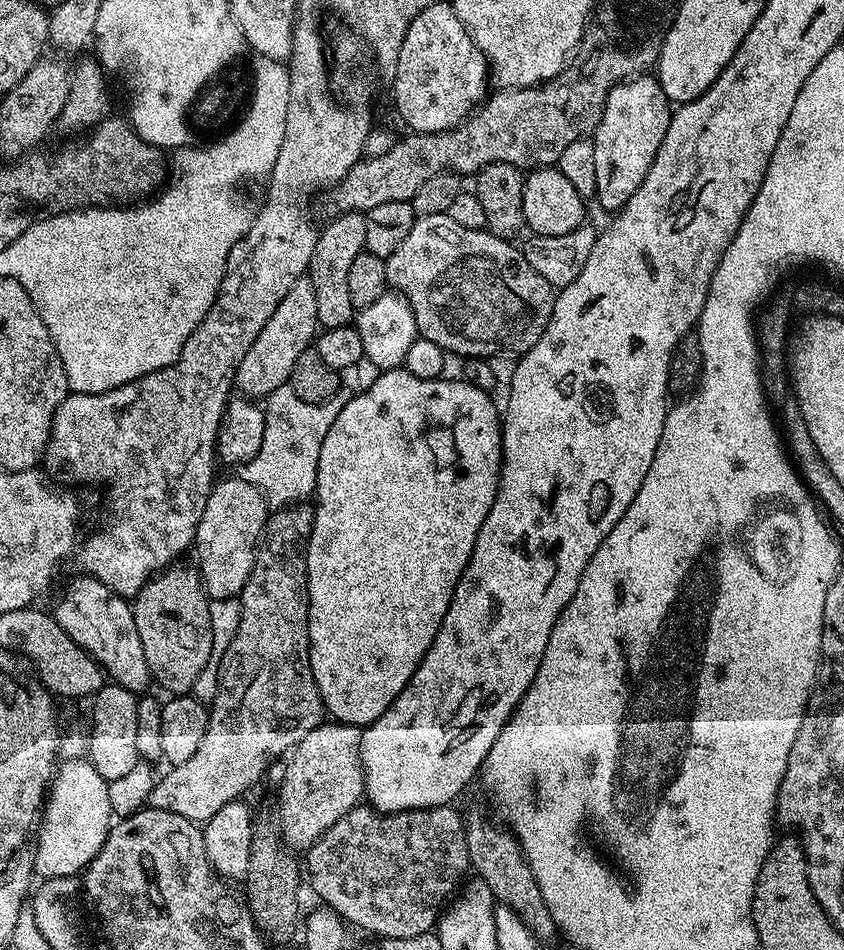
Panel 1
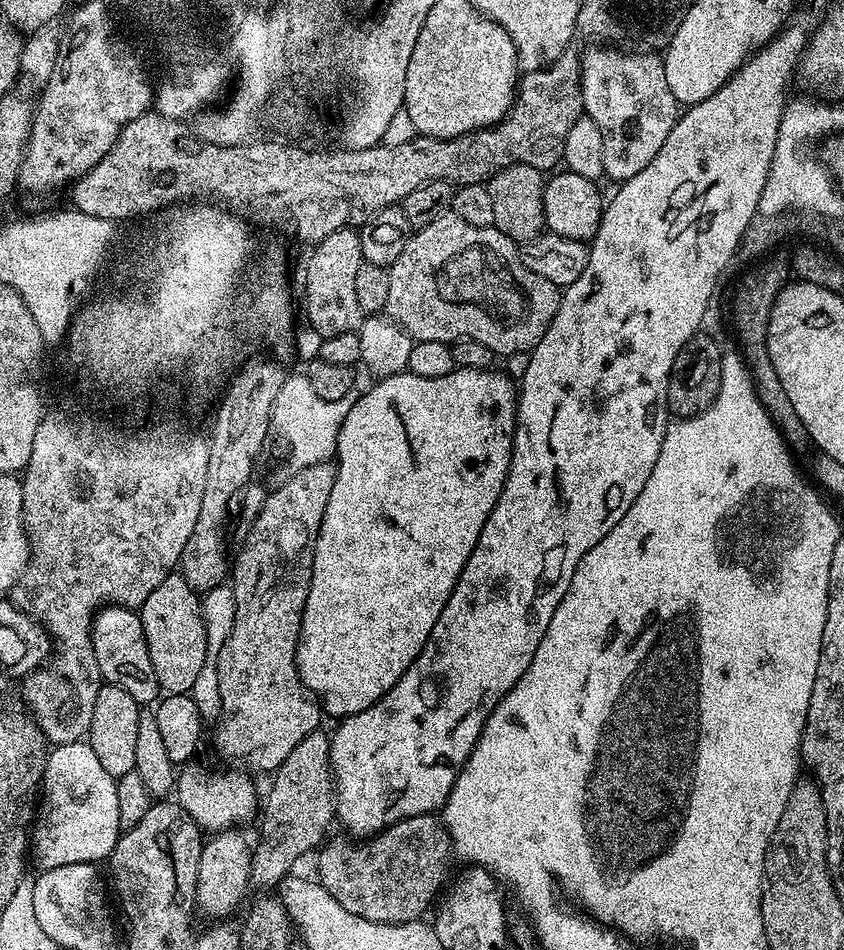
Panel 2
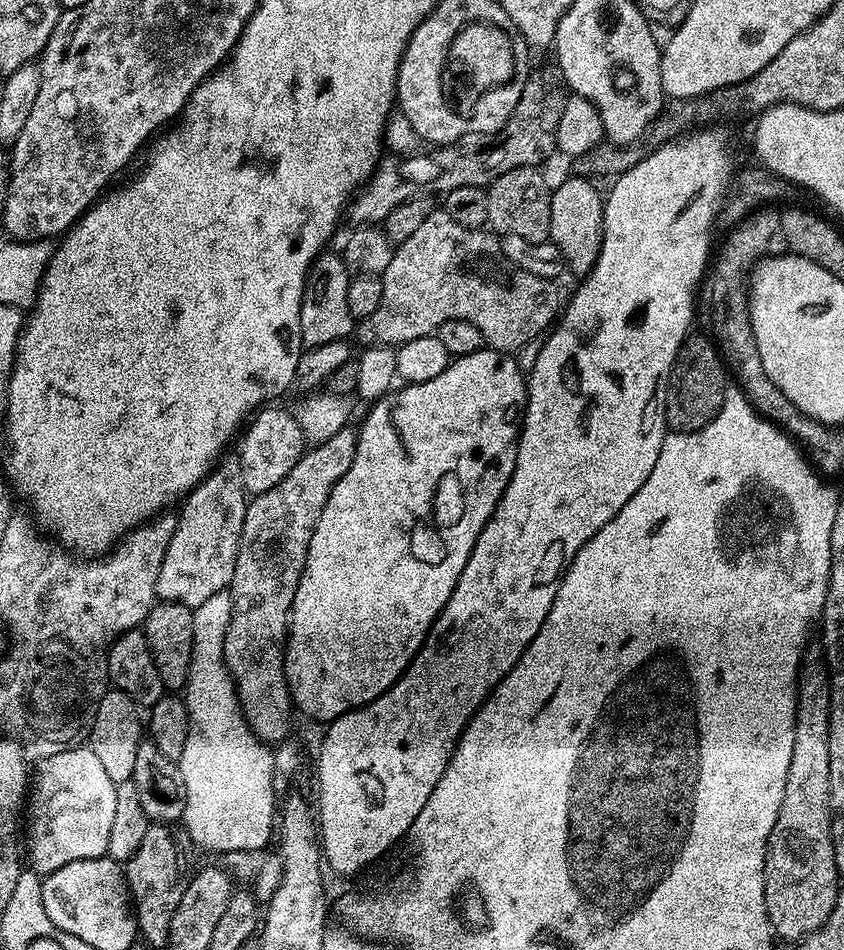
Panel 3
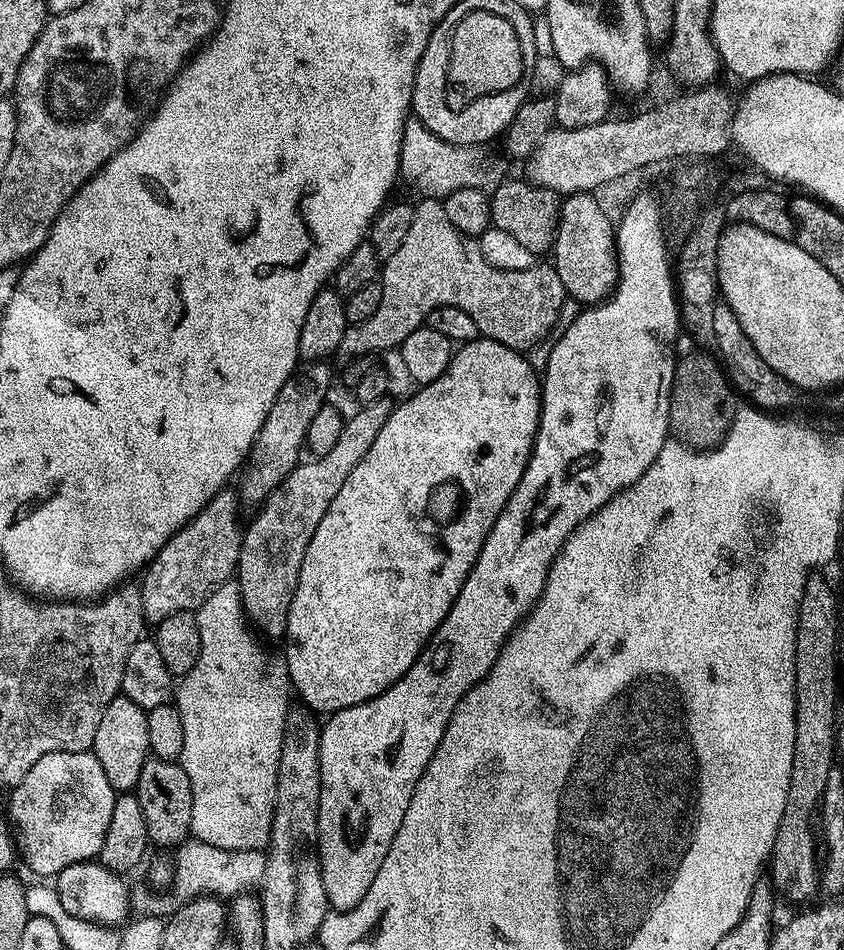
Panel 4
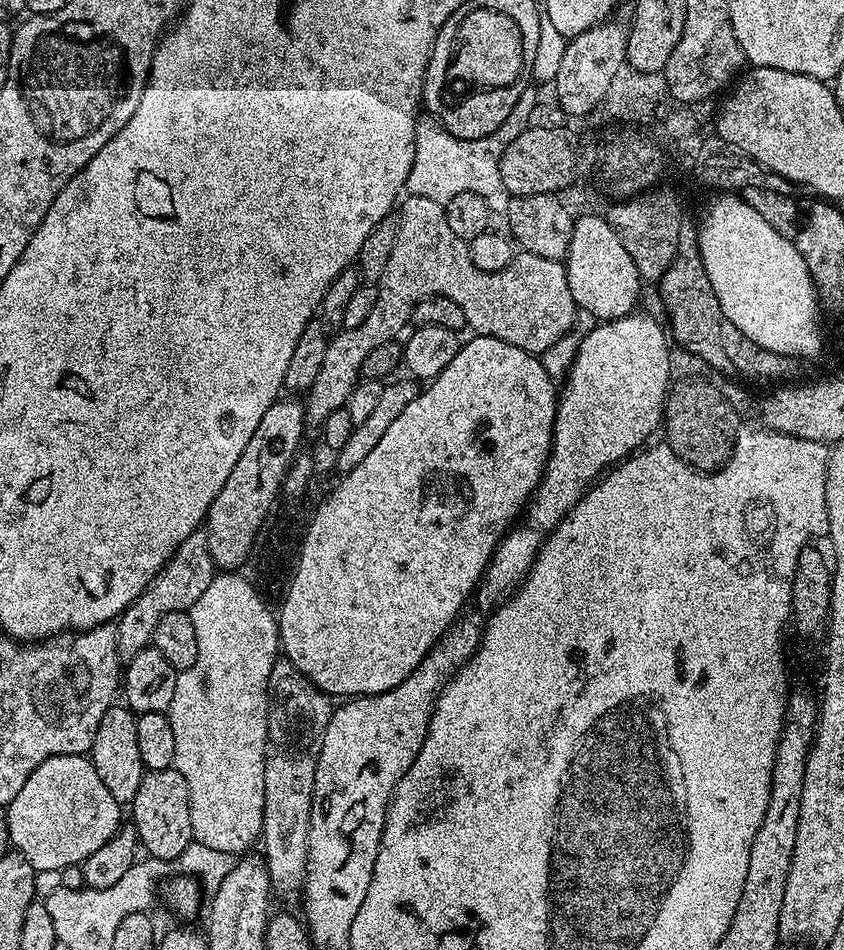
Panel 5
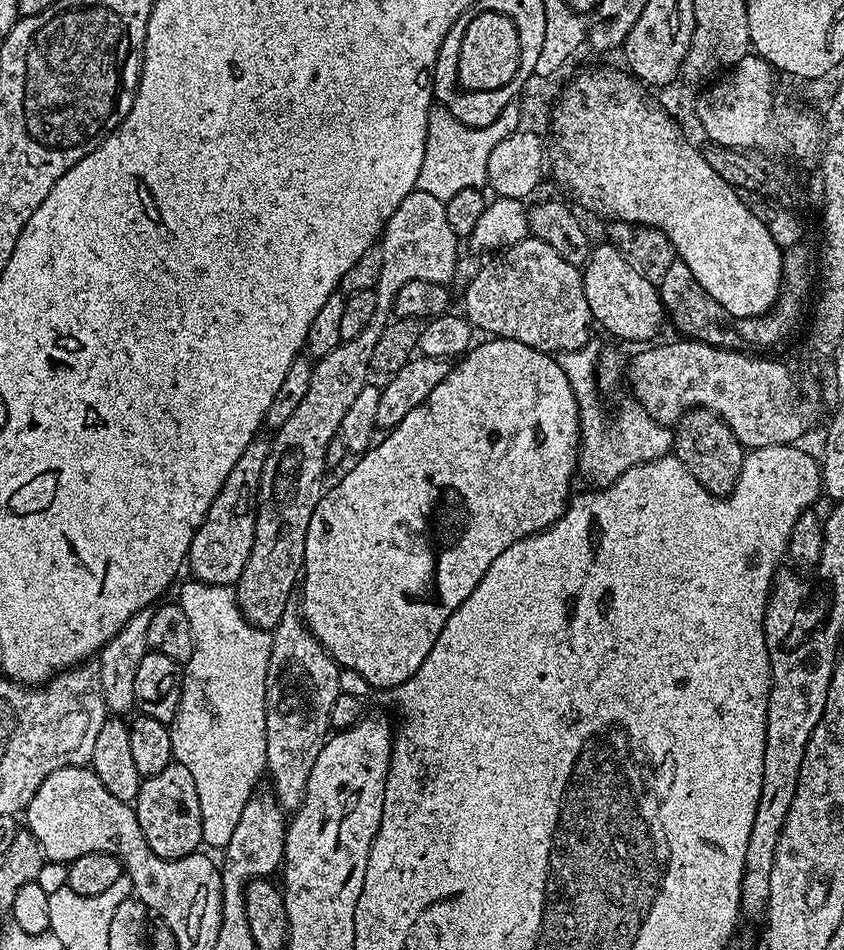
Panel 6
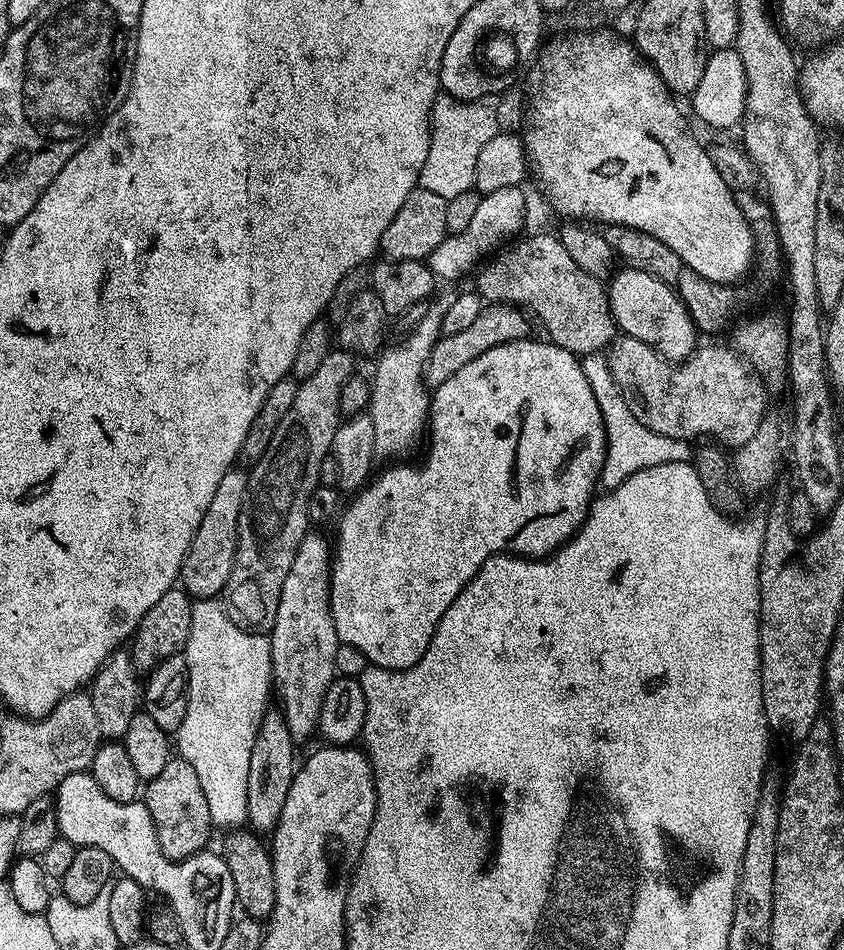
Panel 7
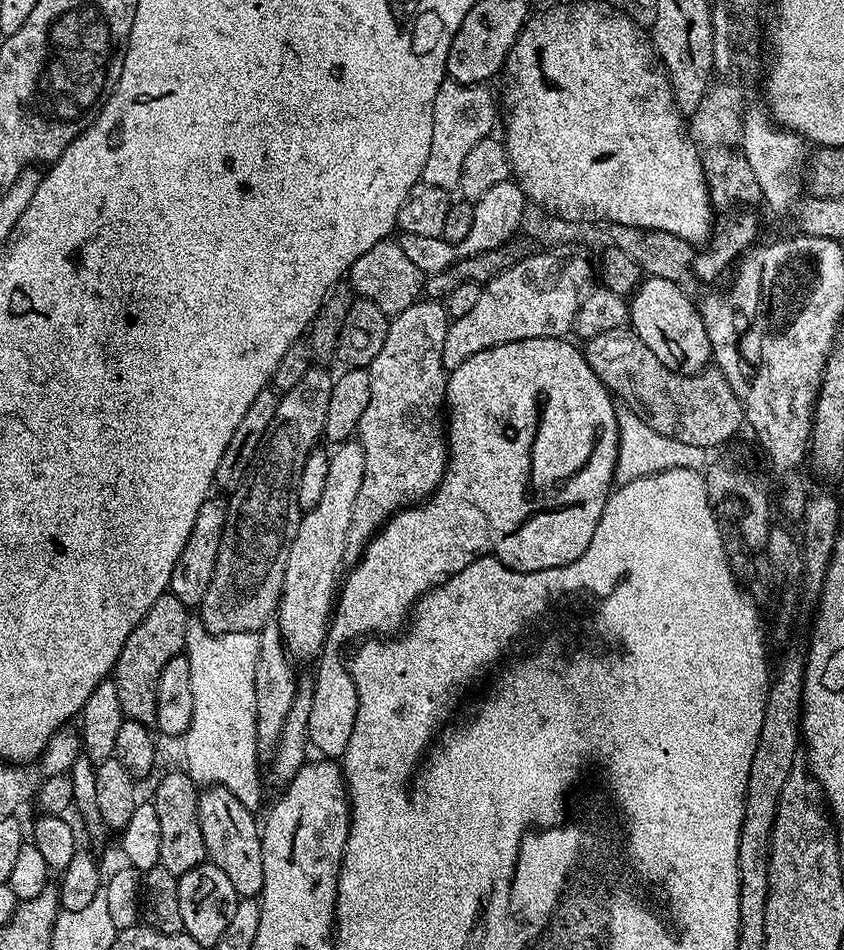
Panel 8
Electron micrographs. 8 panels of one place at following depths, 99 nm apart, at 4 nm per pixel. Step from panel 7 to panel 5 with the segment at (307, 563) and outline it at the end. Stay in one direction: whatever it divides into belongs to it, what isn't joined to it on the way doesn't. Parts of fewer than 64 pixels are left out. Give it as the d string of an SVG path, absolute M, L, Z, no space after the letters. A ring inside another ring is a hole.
M287 658L277 659L268 679L268 757L264 763L264 830L262 855L268 865L273 889L279 892L299 893L304 887L304 871L308 857L310 814L314 794L314 774L322 738L334 711L333 701L306 674Z

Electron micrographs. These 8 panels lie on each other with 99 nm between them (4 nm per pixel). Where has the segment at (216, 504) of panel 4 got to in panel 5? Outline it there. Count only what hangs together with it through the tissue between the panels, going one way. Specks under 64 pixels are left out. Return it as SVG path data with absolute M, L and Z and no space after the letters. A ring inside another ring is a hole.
M198 530L178 546L178 550L171 556L158 575L156 575L148 589L118 618L116 625L116 645L121 661L127 662L135 658L139 652L152 644L152 635L156 633L158 622L166 618L166 614L187 612L198 602L198 597L210 586L210 582L218 575L215 561L210 554L208 533Z

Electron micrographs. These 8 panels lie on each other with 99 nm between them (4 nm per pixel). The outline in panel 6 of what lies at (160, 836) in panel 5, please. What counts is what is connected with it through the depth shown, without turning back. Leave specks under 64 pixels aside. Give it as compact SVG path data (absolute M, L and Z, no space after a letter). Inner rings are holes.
M173 762L159 774L143 777L134 801L134 807L138 818L138 826L150 846L150 850L154 850L154 854L158 854L158 858L163 860L186 858L201 847L202 806L198 802L198 790L194 786L194 777L190 774L190 770L186 770L186 766Z

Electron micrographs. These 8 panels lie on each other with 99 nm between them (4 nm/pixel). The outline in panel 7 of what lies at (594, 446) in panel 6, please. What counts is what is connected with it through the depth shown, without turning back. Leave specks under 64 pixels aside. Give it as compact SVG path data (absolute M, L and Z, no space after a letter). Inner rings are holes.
M591 352L590 355L581 357L581 364L583 374L590 383L591 390L594 391L595 401L598 402L604 437L607 438L607 450L604 452L599 479L603 489L617 488L638 470L649 469L650 466L687 463L691 459L692 448L687 441L657 434L634 417L633 412L629 410L627 395L610 374L608 357L604 352Z

